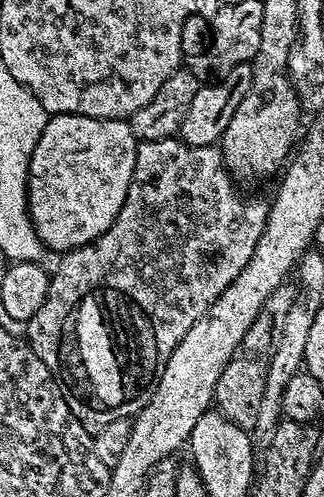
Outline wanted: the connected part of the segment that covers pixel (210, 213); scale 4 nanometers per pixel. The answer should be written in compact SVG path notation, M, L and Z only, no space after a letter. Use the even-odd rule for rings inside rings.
M169 136L163 140L141 141L136 150L136 166L132 170L132 182L128 186L128 194L124 198L124 206L120 206L120 214L116 214L116 222L100 234L92 242L84 246L74 248L65 253L58 264L58 269L53 269L48 294L44 298L44 306L32 314L32 318L25 321L24 333L30 348L48 366L53 374L54 381L60 386L64 402L72 410L72 414L84 427L91 430L102 428L108 422L116 422L137 416L138 412L152 398L156 386L160 382L160 374L164 374L164 366L168 366L168 358L172 358L172 350L182 339L188 330L192 330L194 323L206 315L206 311L220 298L220 294L233 280L248 266L252 254L256 250L256 242L260 242L260 234L264 234L266 219L270 214L269 203L262 200L242 201L238 192L234 189L236 183L226 163L222 161L221 147L209 144L208 146L192 146L181 138Z

